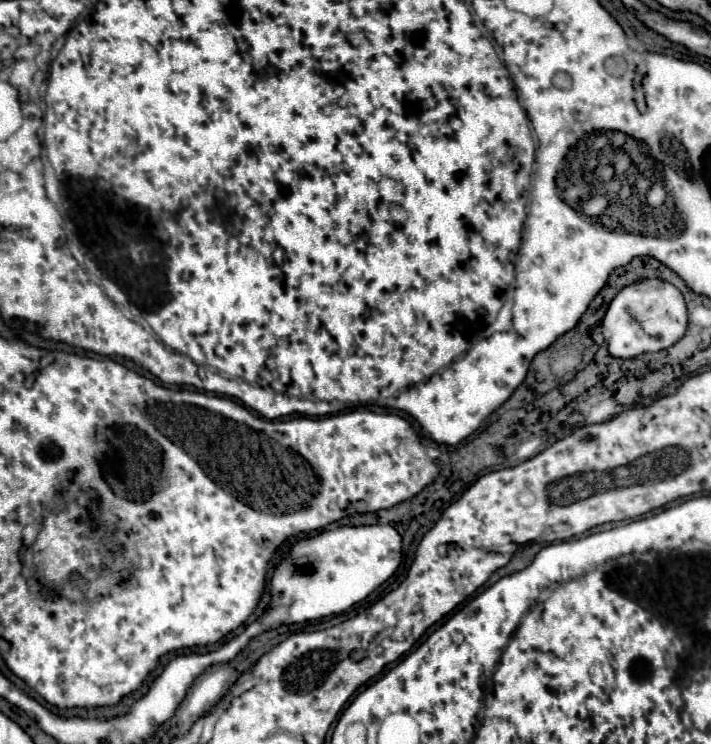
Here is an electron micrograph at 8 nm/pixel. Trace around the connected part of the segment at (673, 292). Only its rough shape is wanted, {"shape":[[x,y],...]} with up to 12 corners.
{"shape":[[664,280],[620,290],[602,320],[608,352],[630,360],[674,346],[686,302]]}

